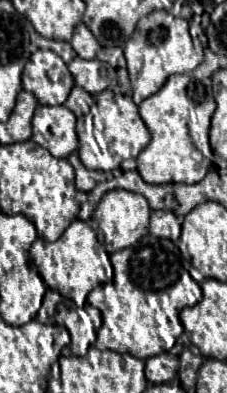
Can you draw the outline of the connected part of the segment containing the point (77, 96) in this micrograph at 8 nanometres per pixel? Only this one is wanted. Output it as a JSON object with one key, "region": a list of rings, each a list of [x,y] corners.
{"region":[[[74,86],[65,101],[65,107],[71,109],[77,117],[83,117],[90,112],[93,98],[89,93],[85,93],[81,87]]]}

